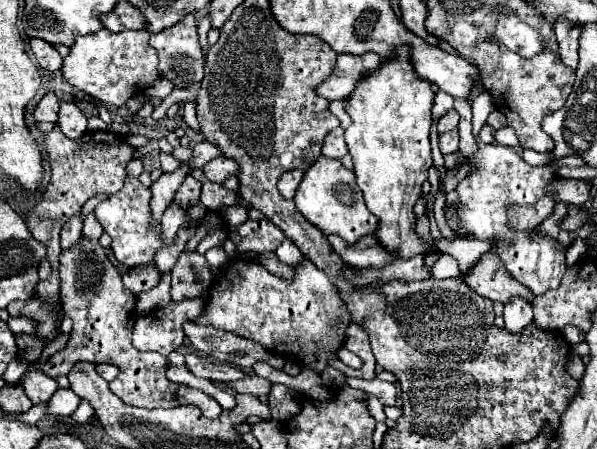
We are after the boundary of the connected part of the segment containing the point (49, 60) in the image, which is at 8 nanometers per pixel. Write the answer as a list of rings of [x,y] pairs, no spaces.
[[[31,38],[29,46],[31,46],[31,52],[35,54],[41,68],[45,68],[47,72],[61,70],[61,56],[51,44],[47,44],[47,42],[39,40],[39,38]]]

